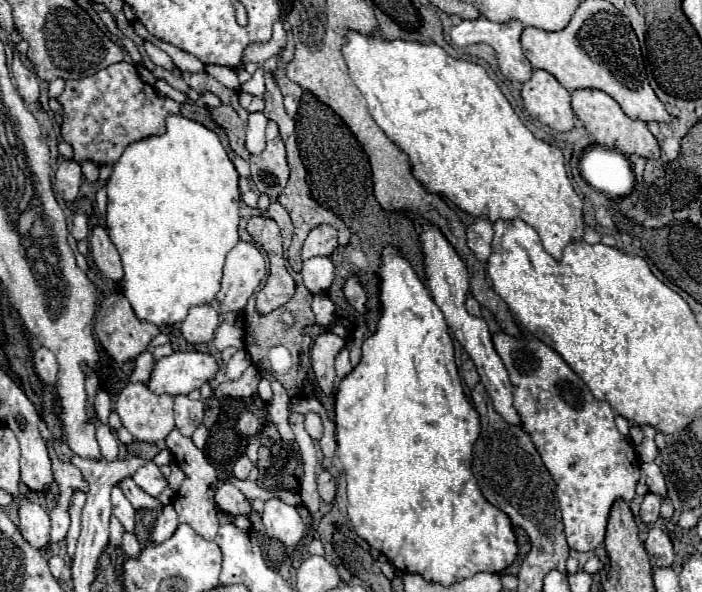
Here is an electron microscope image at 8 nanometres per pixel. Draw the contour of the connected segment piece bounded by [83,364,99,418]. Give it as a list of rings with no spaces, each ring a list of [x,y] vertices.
[[[83,364],[83,368],[85,368],[85,376],[87,376],[87,380],[85,380],[87,414],[89,414],[89,418],[93,418],[93,414],[95,414],[95,410],[93,410],[93,400],[95,400],[95,394],[97,394],[97,390],[99,390],[99,376],[97,376],[97,372],[95,372],[93,368],[89,368],[89,364]]]

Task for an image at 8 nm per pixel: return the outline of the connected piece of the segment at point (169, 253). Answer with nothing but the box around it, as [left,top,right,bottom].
[107,114,239,326]

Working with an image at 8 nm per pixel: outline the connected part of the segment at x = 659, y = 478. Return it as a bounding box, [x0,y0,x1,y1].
[640,462,665,496]

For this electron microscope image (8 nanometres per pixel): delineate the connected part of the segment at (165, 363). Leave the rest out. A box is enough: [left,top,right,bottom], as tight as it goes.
[147,352,217,394]

